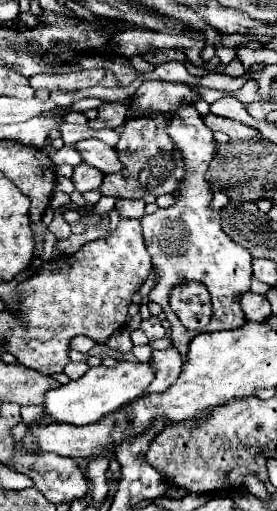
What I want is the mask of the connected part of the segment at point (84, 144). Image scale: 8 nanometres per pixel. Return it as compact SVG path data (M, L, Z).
M98 139L78 141L74 143L74 149L80 153L84 163L88 163L90 167L96 167L102 173L116 173L122 167L122 163L116 159L114 147L108 147Z

